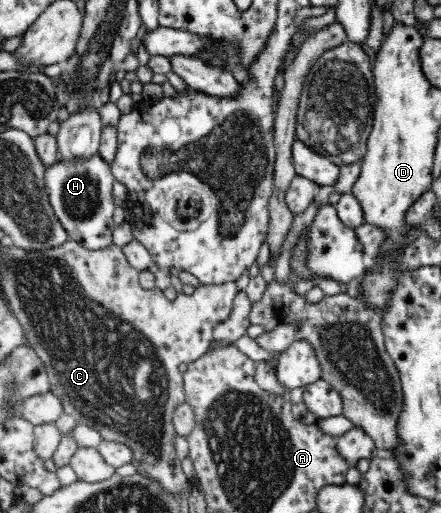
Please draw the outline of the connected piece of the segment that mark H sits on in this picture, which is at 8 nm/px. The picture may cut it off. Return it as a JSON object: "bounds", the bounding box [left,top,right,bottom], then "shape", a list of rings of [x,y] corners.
{"bounds":[45,154,117,249],"shape":[[[98,154],[90,161],[59,161],[45,171],[45,191],[62,228],[68,233],[69,240],[76,241],[85,249],[105,249],[113,245],[113,232],[117,227],[112,216],[115,209],[113,183],[115,178],[111,166],[107,165]]]}

